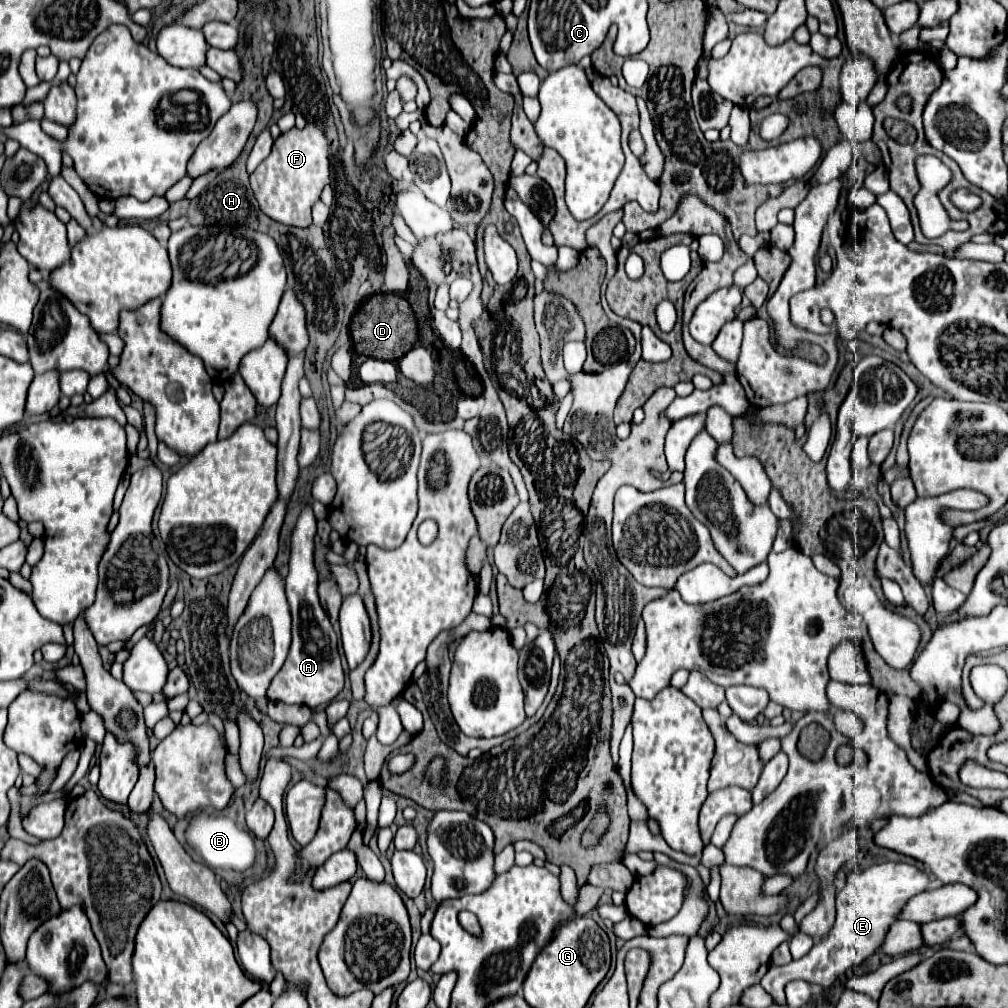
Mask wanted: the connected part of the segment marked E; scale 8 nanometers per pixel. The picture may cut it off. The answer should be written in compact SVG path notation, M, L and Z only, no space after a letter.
M880 863L864 869L862 873L850 873L846 887L836 893L836 921L828 935L820 939L806 957L788 963L788 975L786 965L782 967L770 967L768 975L760 981L764 991L772 995L776 1005L784 1005L784 985L792 979L810 979L810 983L820 985L822 989L828 989L836 977L844 971L848 971L852 965L862 963L866 957L870 957L874 951L880 949L882 939L888 931L888 927L896 921L898 909L916 893L926 891L928 887L928 875L908 863Z

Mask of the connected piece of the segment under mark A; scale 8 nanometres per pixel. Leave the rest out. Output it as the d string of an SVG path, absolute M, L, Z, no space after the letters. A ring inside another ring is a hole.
M306 505L298 515L298 521L290 539L290 563L286 575L286 599L292 613L292 647L284 667L276 673L268 687L268 699L282 703L300 703L318 707L332 701L344 687L344 671L338 655L338 637L324 615L318 601L318 573L314 569L314 535L316 519L312 507Z

